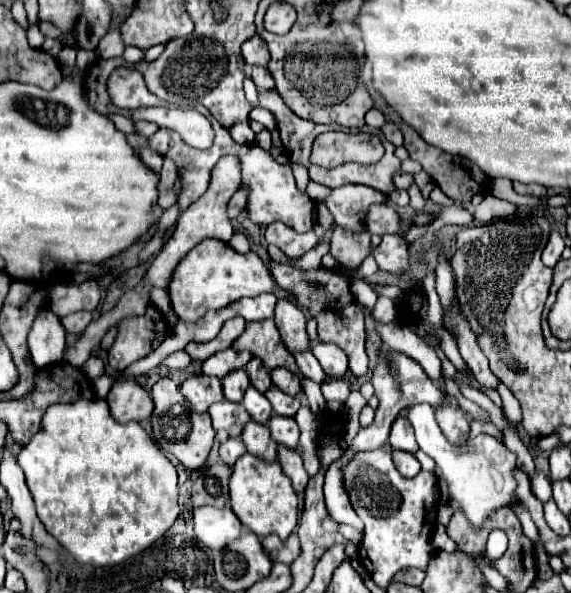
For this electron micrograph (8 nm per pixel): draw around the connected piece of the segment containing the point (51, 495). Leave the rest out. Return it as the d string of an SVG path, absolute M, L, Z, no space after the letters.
M78 400L72 404L52 404L42 420L42 428L40 432L36 432L32 436L32 440L22 448L22 452L16 456L18 466L24 470L26 476L26 484L30 488L30 494L36 502L36 510L38 510L38 518L42 520L42 524L46 526L46 530L58 538L58 542L74 556L74 560L82 562L82 564L90 564L94 568L108 568L108 566L116 566L122 564L124 560L136 556L138 552L146 550L148 546L152 546L158 538L162 538L168 528L174 524L174 520L178 518L178 476L176 476L176 468L172 466L172 462L158 450L156 442L150 438L149 434L138 424L138 422L128 422L128 424L118 424L112 420L110 412L108 412L108 404L106 400Z

